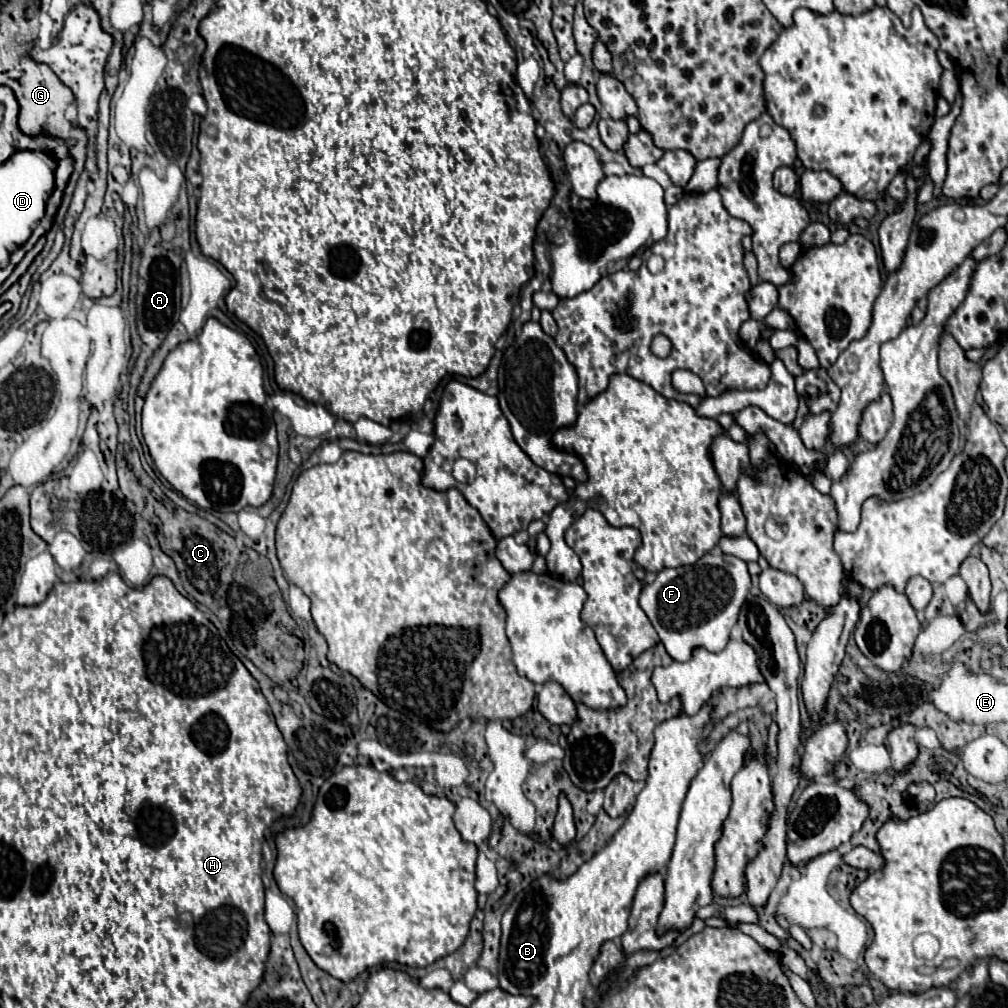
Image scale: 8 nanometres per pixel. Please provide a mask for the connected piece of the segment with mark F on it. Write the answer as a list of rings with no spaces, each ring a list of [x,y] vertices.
[[[705,553],[693,565],[681,565],[675,569],[663,569],[653,583],[647,583],[641,591],[639,605],[653,623],[661,643],[675,661],[687,661],[691,647],[707,647],[709,651],[723,651],[729,633],[737,623],[739,609],[751,587],[751,575],[747,563],[733,555]]]

